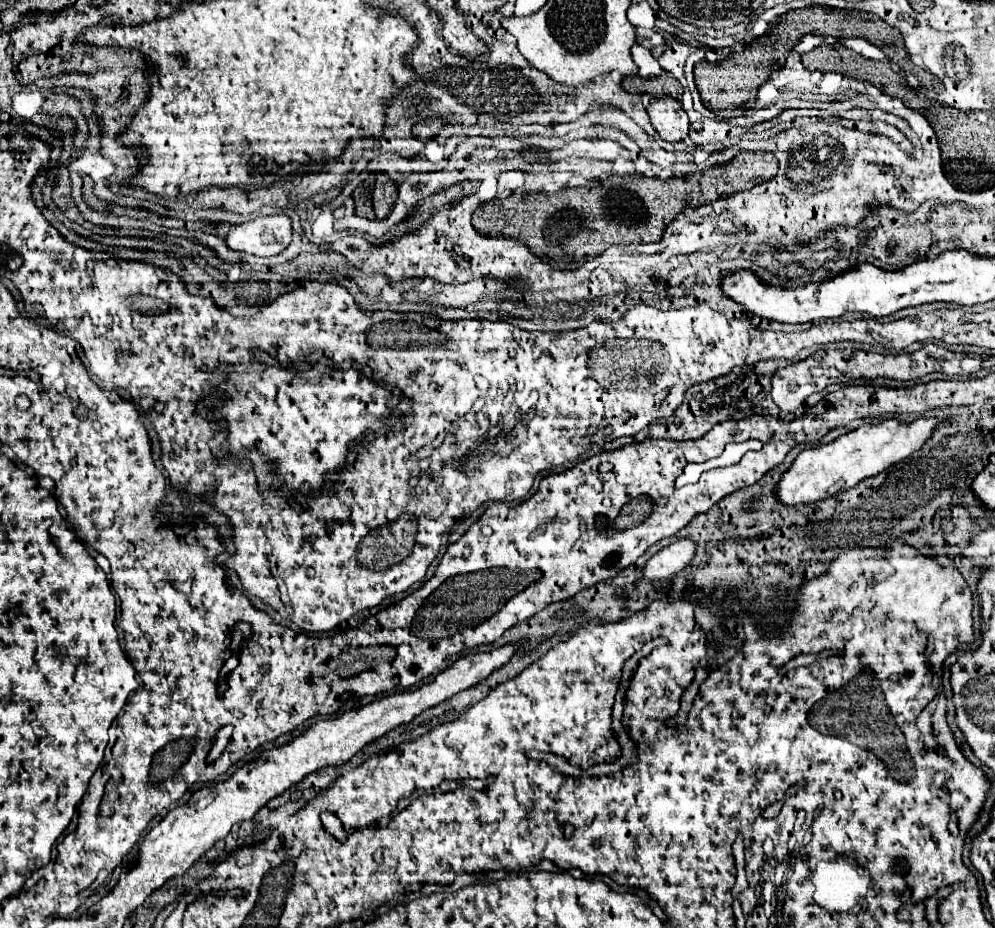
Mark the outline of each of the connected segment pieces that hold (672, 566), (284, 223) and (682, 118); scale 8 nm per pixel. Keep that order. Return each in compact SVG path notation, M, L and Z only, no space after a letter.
M678 539L672 545L664 547L658 551L644 567L642 567L642 577L646 581L656 581L656 579L670 579L676 573L684 571L692 559L696 557L696 543L692 539Z
M288 215L256 217L252 221L234 225L226 235L228 247L234 251L248 251L260 257L278 255L292 241L292 221Z
M660 97L652 99L646 107L654 129L666 141L682 141L688 135L688 115L684 113L682 105L674 97Z

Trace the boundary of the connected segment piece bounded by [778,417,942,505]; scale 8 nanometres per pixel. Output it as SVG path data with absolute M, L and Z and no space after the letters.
M920 417L912 423L902 423L898 419L886 419L880 423L866 423L846 435L840 435L832 443L826 443L822 447L806 449L802 451L792 467L782 475L778 483L778 499L786 505L798 505L798 503L812 503L826 497L832 497L838 491L850 489L858 485L866 477L874 477L882 471L886 471L890 465L900 463L902 459L916 453L926 439L932 437L936 425L942 423L938 417Z

